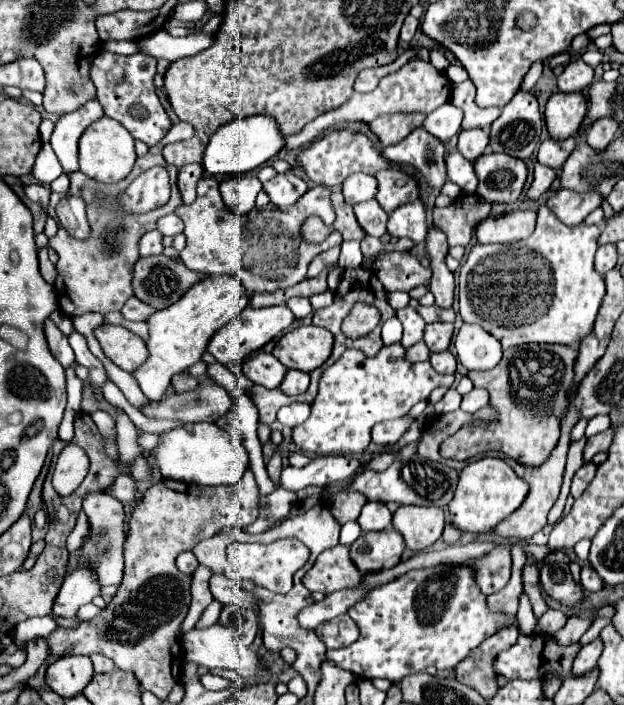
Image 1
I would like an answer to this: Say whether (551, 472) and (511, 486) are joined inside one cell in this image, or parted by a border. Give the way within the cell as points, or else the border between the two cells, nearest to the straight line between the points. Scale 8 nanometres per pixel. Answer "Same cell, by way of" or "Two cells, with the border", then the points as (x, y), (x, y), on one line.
Two cells, with the border (499, 524), (523, 504), (528, 492), (528, 484), (521, 480), (505, 462)

